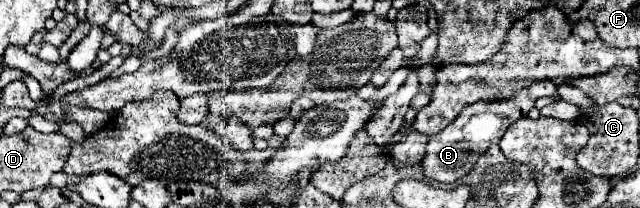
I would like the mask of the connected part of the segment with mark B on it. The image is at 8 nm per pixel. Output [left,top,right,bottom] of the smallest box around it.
[422,80,556,184]

